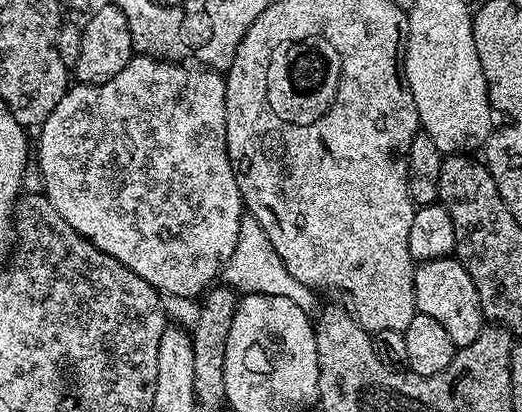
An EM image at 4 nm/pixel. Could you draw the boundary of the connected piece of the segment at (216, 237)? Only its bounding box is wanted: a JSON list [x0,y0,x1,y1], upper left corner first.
[34,56,246,298]

